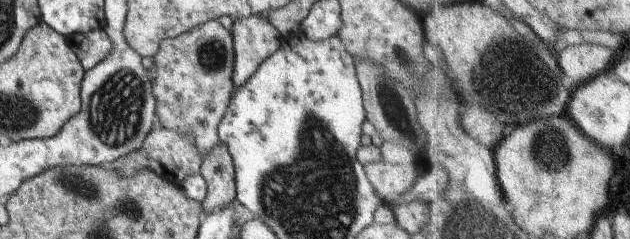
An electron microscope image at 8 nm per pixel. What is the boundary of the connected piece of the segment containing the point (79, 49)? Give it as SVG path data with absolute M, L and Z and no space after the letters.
M103 29L67 35L66 39L84 70L102 62L112 51L112 41Z

